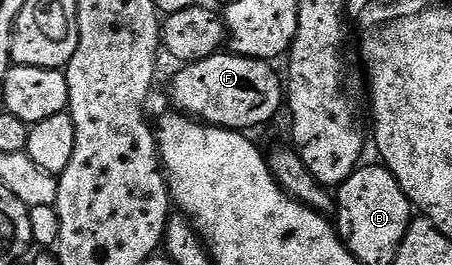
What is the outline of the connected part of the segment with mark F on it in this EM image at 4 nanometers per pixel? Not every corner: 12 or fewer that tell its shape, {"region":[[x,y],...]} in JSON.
{"region":[[220,52],[186,63],[171,102],[251,132],[285,106],[270,61]]}

